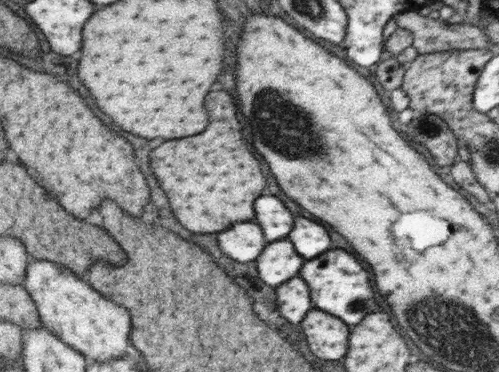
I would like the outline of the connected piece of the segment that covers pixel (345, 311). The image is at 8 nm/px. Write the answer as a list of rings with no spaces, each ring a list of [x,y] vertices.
[[[329,250],[327,254],[321,254],[321,258],[309,260],[307,266],[298,275],[307,282],[311,282],[311,294],[315,294],[315,308],[327,310],[329,314],[335,314],[337,318],[343,318],[347,324],[359,324],[367,314],[375,312],[377,300],[373,294],[369,272],[361,266],[361,262],[345,252],[345,250]]]

